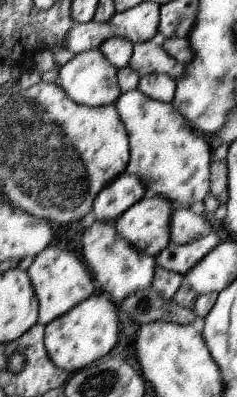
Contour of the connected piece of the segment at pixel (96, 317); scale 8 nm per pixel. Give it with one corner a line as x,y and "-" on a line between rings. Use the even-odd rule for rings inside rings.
97,291
45,326
44,346
56,368
73,374
108,355
118,342
118,334
120,328
118,318
114,314
114,306
106,298
98,296

